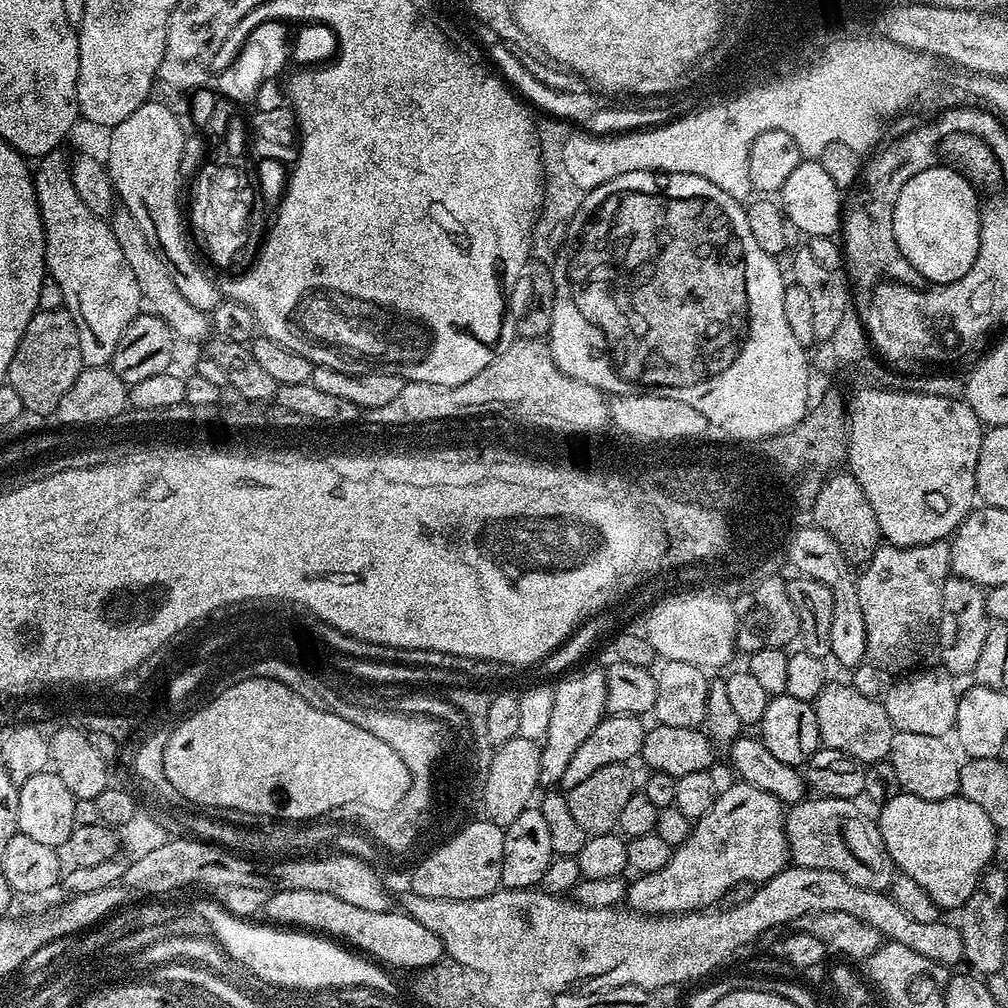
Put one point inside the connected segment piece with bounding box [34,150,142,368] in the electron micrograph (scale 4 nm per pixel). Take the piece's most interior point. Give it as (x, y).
(99, 290)

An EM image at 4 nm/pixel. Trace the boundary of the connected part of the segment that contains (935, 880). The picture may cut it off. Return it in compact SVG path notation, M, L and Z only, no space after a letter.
M908 791L883 801L879 808L882 842L886 842L893 864L903 875L914 878L941 910L960 910L974 894L996 856L998 829L986 811L961 794L928 801Z

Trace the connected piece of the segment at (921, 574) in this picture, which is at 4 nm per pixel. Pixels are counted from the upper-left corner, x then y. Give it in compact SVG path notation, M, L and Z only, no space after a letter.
M936 540L932 544L923 544L917 548L898 548L881 546L871 560L868 568L858 576L858 598L862 602L862 618L866 622L866 656L880 668L888 672L904 674L915 669L916 664L928 651L933 651L938 640L938 629L944 619L942 610L942 590L948 581L952 563L948 544Z

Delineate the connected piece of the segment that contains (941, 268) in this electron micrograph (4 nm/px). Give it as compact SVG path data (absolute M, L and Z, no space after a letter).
M931 166L915 173L896 199L893 238L906 262L932 286L955 285L974 266L980 245L982 204L972 180L955 167Z

